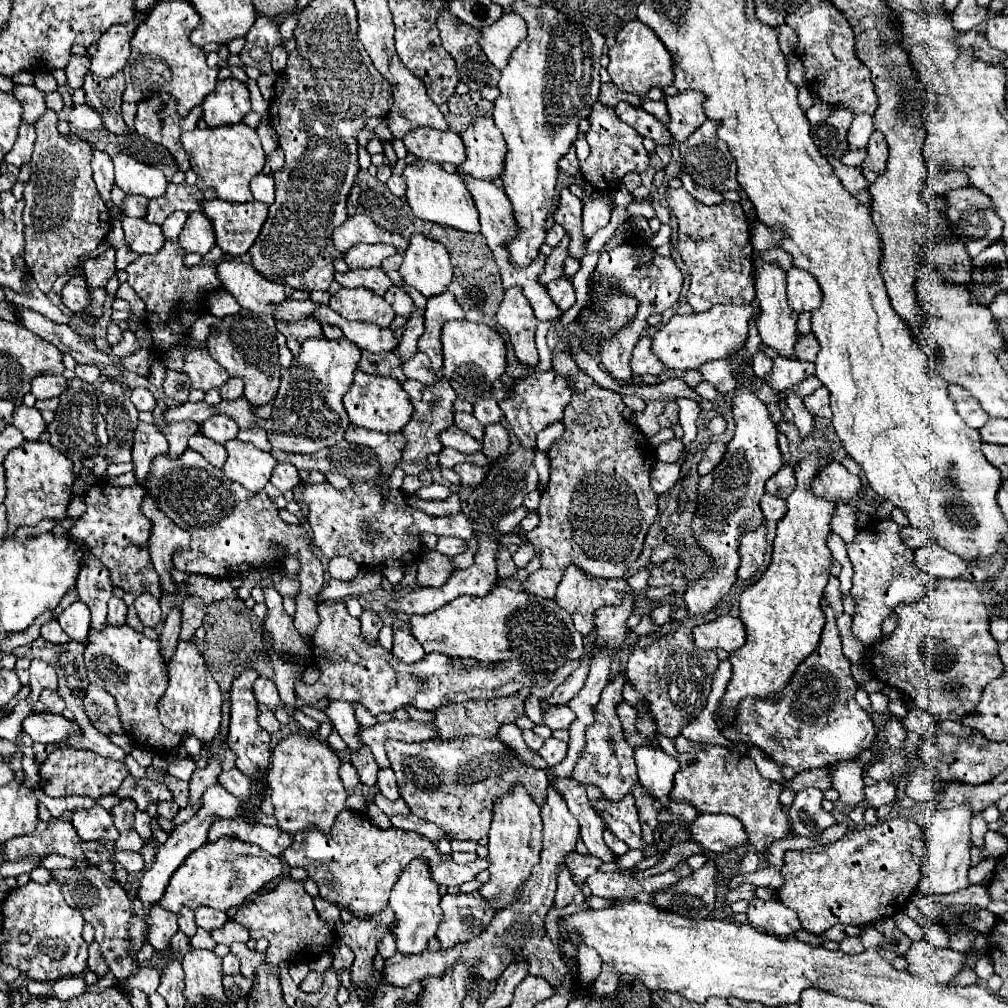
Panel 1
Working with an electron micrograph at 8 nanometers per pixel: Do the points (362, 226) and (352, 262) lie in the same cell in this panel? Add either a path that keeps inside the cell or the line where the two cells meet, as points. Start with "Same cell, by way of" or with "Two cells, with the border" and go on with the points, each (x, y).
Two cells, with the border (342, 253), (347, 252), (355, 244), (360, 243), (370, 245), (390, 244), (399, 252)

